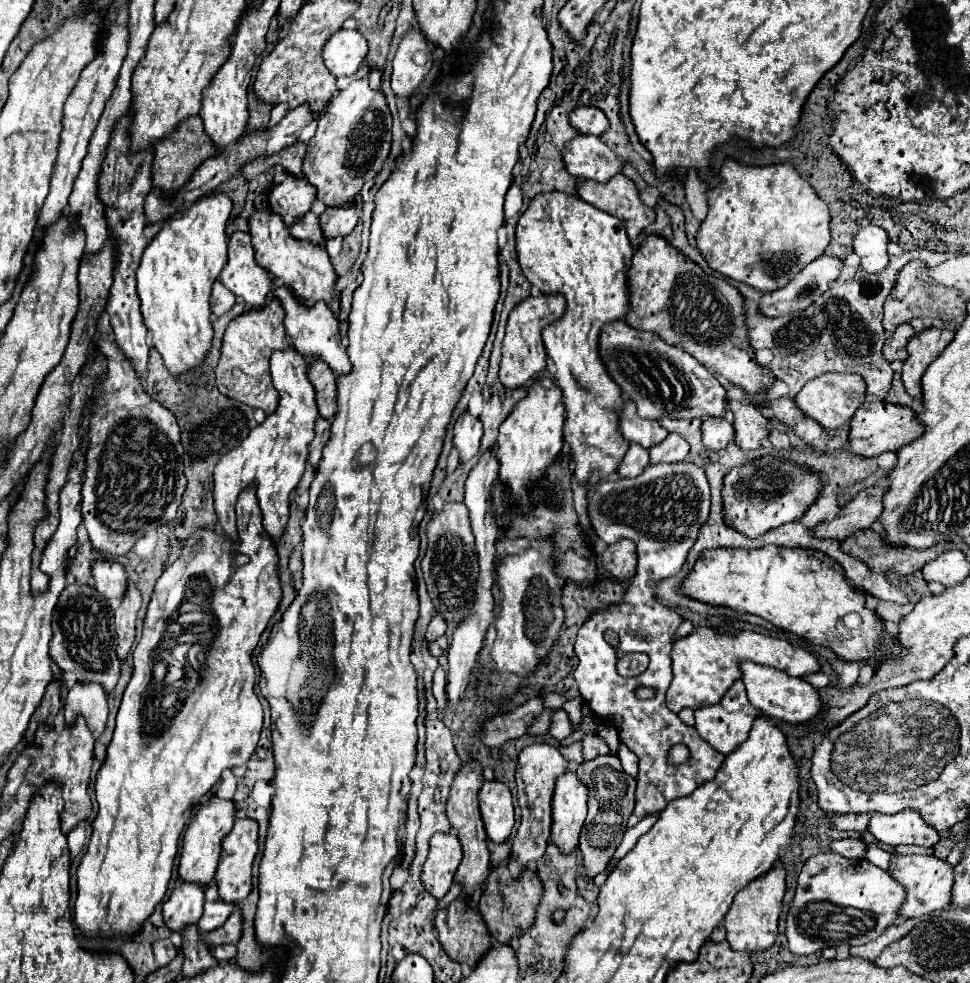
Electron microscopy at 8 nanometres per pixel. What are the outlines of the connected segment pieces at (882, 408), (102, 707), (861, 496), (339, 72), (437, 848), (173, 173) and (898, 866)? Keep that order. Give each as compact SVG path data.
M863 402L849 422L849 450L857 456L875 458L887 450L897 452L903 444L909 444L921 436L923 428L915 422L915 410L907 406L895 406L889 402Z
M77 682L65 698L65 722L71 726L75 716L85 716L89 730L99 736L107 722L107 694L97 682Z
M871 486L861 490L853 500L849 500L841 512L829 522L819 522L813 526L813 536L827 540L843 540L849 536L849 532L857 532L861 528L871 528L877 522L877 516L881 516L881 500L883 500L885 488Z
M337 30L323 46L323 60L335 78L353 76L367 54L367 40L357 30Z
M453 832L433 834L429 840L429 856L421 870L421 884L437 900L449 892L457 866L463 858L461 844Z
M189 116L185 118L173 134L161 138L155 144L155 164L153 164L153 186L161 188L165 194L175 194L193 174L193 170L213 156L217 152L217 146L213 146L213 140L205 134L205 128L201 124L199 116Z
M891 856L889 874L905 888L905 902L899 908L901 918L917 918L933 910L947 908L951 904L951 886L953 886L953 868L939 860L937 856Z

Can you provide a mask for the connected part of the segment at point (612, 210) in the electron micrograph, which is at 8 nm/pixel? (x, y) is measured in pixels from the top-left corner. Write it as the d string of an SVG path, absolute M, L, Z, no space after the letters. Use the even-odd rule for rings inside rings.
M615 174L611 180L607 180L607 184L601 184L601 182L593 182L593 180L579 180L577 184L577 194L579 198L583 198L585 202L589 202L591 206L619 218L627 230L627 236L633 244L633 248L639 246L639 234L645 226L649 226L651 222L655 222L655 212L653 208L645 206L641 200L639 200L639 192L637 192L637 186L633 180L629 180L625 174Z

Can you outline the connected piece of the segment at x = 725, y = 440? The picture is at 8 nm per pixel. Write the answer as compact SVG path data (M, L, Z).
M707 418L707 420L703 420L701 432L703 432L703 444L709 450L725 448L735 436L735 430L733 430L733 426L727 418Z

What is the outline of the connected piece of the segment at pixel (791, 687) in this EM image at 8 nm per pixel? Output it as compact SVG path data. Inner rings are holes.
M741 662L741 680L747 688L749 702L767 716L775 716L789 724L807 724L807 722L813 722L821 712L819 694L805 680L797 680L785 672L779 672L775 668L761 666L755 662Z

